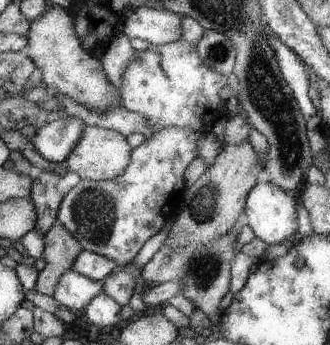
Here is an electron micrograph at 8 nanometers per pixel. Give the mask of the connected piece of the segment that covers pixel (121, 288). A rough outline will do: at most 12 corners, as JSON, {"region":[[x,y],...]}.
{"region":[[129,262],[108,275],[102,294],[128,306],[142,269]]}

